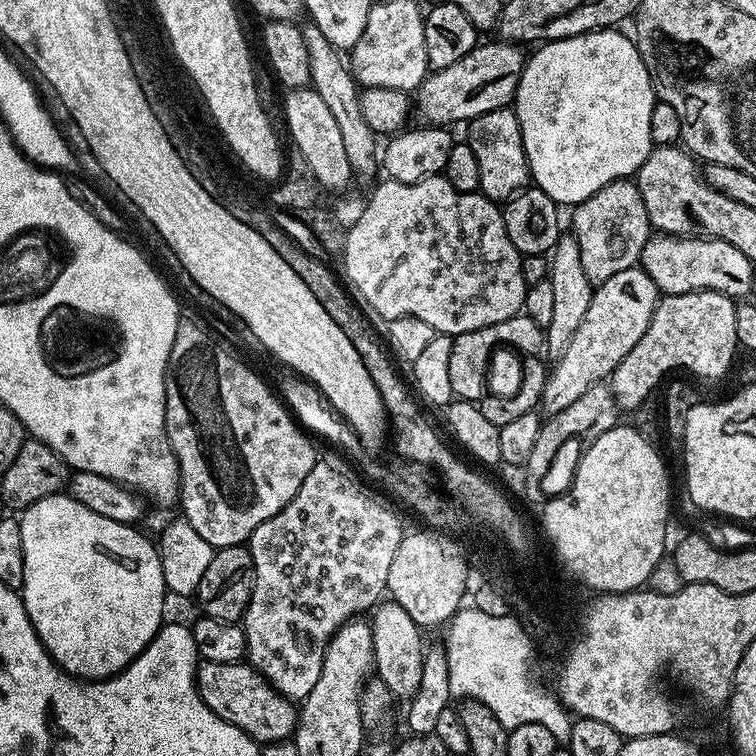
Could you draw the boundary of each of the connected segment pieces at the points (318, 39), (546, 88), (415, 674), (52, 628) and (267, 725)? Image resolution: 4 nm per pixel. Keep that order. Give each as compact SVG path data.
M311 22L303 25L304 41L306 42L306 54L310 54L310 86L326 102L330 114L334 114L334 122L338 122L338 130L342 134L342 143L346 149L346 158L350 158L350 166L357 177L368 180L378 172L378 144L376 148L377 133L366 126L366 118L362 118L360 106L361 89L352 76L349 61L342 57L341 49L336 48L318 30L318 26Z
M601 28L595 32L585 32L583 36L571 36L561 40L549 40L541 43L535 49L536 53L529 55L524 62L524 69L520 75L520 81L516 87L516 99L514 111L518 118L519 128L522 130L522 142L528 159L528 171L530 180L535 187L541 188L558 206L575 206L586 202L602 186L606 186L615 180L626 180L635 175L635 172L646 162L646 158L654 147L652 135L650 134L650 114L658 103L656 91L652 89L652 79L646 70L646 62L642 54L638 54L635 39L631 35L623 36L612 28Z
M381 602L376 605L370 616L372 637L374 638L375 675L386 682L390 694L397 701L411 701L412 695L418 690L418 682L422 682L422 666L426 645L420 635L422 629L419 624L402 610L402 606L391 602Z
M67 494L47 496L34 506L24 509L19 517L22 530L22 558L24 559L24 573L22 574L22 586L19 588L20 599L24 601L24 609L42 642L42 646L50 654L50 658L63 670L75 676L77 680L106 680L109 676L117 676L123 668L130 666L142 650L158 634L161 624L165 623L164 616L164 575L162 574L162 562L160 561L160 549L152 544L139 532L139 527L122 522L114 522L114 518L102 518L102 514L82 506L82 502L75 500Z
M203 661L196 669L196 689L200 700L210 706L218 718L238 726L246 735L261 745L279 744L287 741L295 733L298 723L298 708L286 699L261 672L251 664L219 664Z

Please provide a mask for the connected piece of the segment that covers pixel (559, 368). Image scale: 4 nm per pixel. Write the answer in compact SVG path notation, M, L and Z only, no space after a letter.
M639 266L618 270L614 278L606 278L606 282L595 285L590 310L586 310L582 326L578 326L574 338L570 338L566 350L559 353L557 360L560 361L551 365L544 387L543 411L551 414L566 410L566 406L582 398L586 390L607 381L618 362L622 362L622 358L634 350L638 338L646 334L646 326L650 326L657 299L656 283Z

